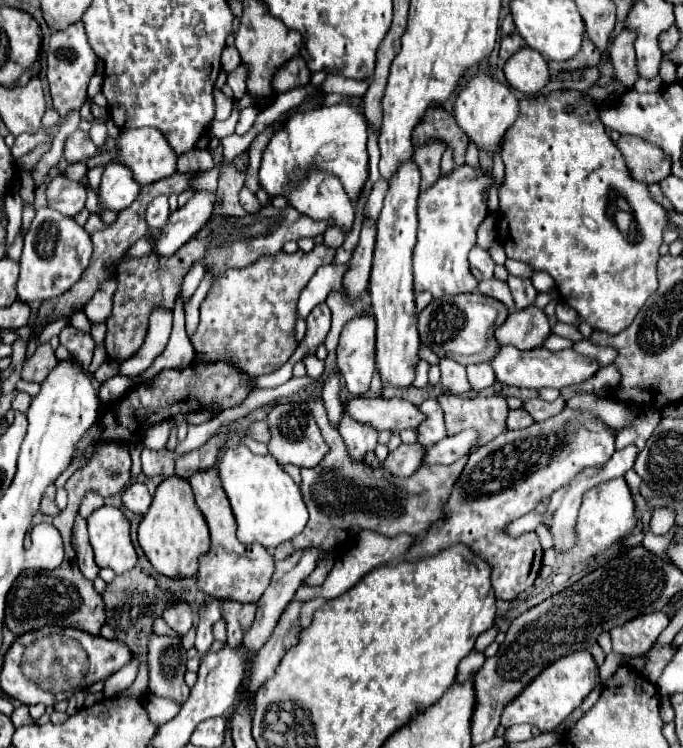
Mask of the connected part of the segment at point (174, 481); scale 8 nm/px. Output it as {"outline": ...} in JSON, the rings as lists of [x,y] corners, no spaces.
{"outline":[[[171,476],[163,480],[153,496],[149,512],[139,524],[139,546],[153,568],[169,578],[191,578],[197,574],[199,558],[209,552],[209,530],[195,506],[189,482]]]}

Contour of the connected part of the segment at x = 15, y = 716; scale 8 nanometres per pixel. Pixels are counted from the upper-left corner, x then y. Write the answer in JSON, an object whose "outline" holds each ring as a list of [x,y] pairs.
{"outline":[[[21,704],[21,706],[17,706],[17,708],[13,710],[11,720],[13,720],[15,728],[19,728],[19,726],[23,726],[23,724],[33,724],[33,718],[29,716],[29,708],[27,708],[25,704]]]}

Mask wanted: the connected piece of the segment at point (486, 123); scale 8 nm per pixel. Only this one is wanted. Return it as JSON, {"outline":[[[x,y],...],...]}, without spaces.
{"outline":[[[475,72],[467,84],[457,94],[457,100],[453,104],[453,116],[457,124],[467,132],[469,140],[473,140],[479,148],[487,148],[491,154],[495,152],[499,140],[505,136],[505,132],[513,126],[519,114],[519,102],[513,96],[513,92],[497,82],[493,76],[485,72]]]}

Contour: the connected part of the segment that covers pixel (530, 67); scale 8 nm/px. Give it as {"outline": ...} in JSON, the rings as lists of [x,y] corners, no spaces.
{"outline":[[[521,48],[505,64],[507,82],[525,94],[539,92],[549,82],[547,60],[531,48]]]}

